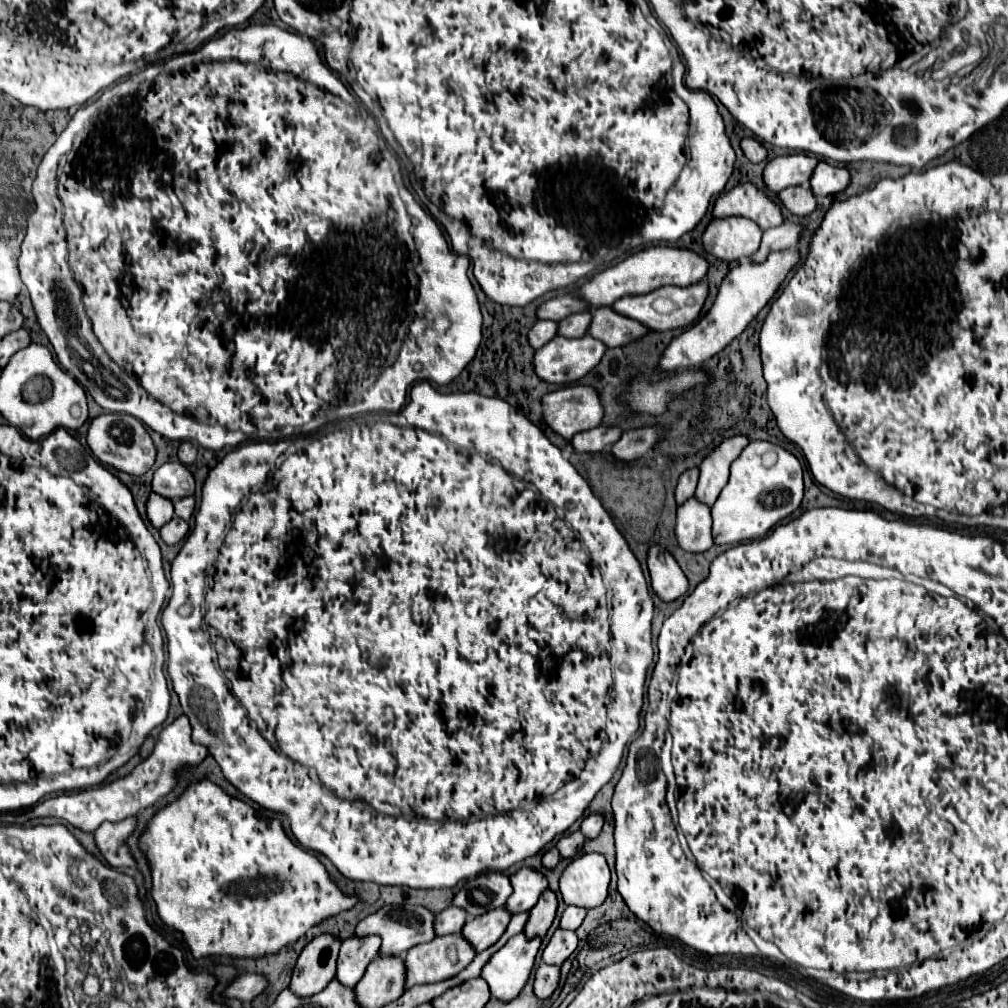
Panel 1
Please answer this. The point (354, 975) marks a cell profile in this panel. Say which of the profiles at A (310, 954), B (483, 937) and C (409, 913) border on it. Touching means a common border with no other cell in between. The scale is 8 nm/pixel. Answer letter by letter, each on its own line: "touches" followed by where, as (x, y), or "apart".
A: touches (337, 958)
B: apart
C: touches (372, 934)

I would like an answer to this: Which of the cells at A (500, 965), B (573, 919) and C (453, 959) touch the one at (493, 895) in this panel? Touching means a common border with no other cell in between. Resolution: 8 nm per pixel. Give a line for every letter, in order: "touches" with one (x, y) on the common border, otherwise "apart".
A: apart
B: apart
C: apart

